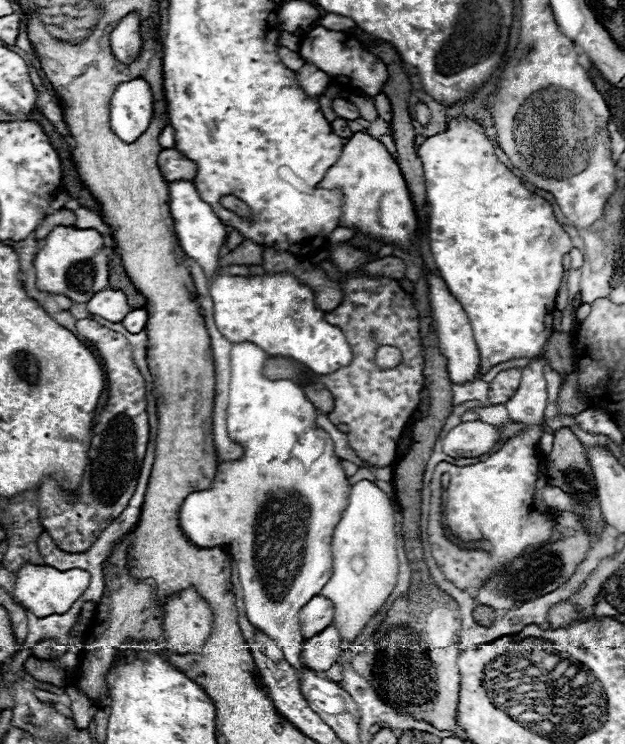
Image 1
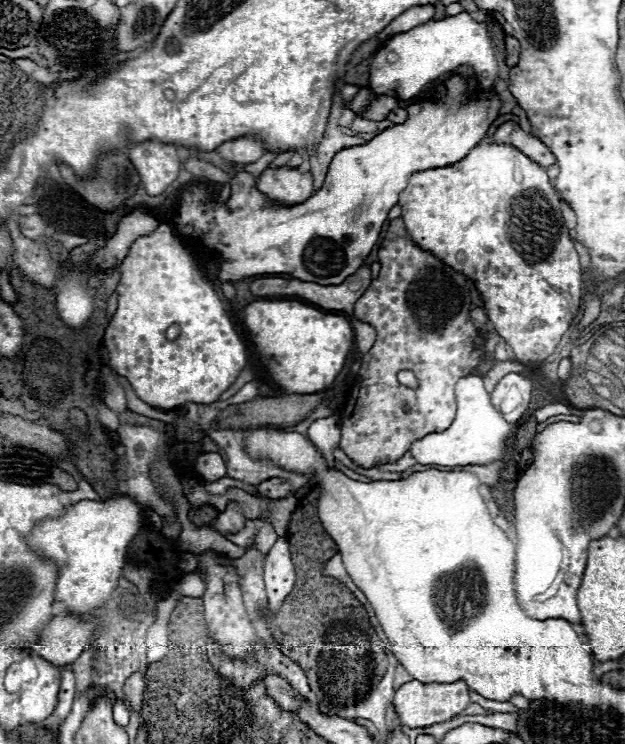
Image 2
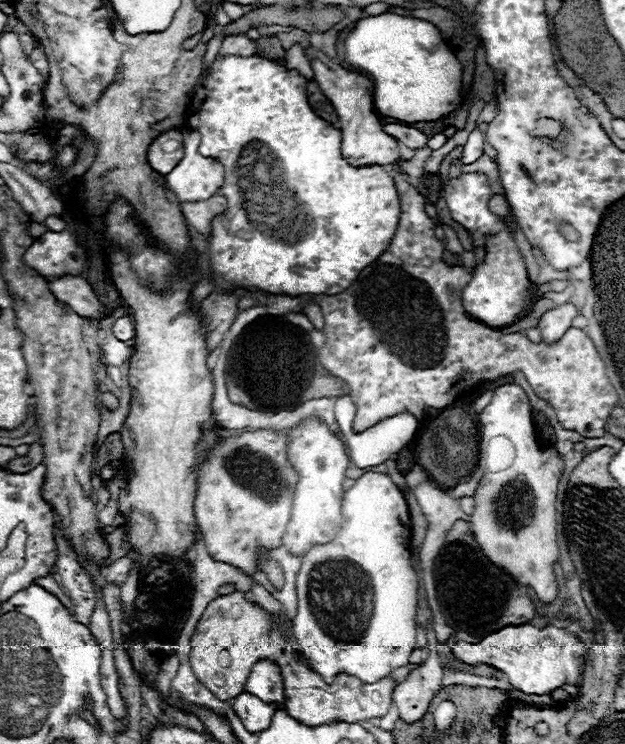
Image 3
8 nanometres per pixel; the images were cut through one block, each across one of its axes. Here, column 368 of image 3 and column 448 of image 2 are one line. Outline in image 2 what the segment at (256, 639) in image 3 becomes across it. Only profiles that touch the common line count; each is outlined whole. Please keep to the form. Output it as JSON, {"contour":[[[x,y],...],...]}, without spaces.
{"contour":[[[412,680],[412,682],[402,684],[396,690],[392,704],[394,704],[394,710],[396,710],[402,726],[426,728],[426,726],[432,726],[432,724],[438,724],[438,722],[446,722],[446,720],[454,718],[460,710],[464,710],[470,704],[468,694],[470,694],[470,688],[462,680],[456,680],[452,684],[436,684],[436,682],[422,684],[418,680]]]}

